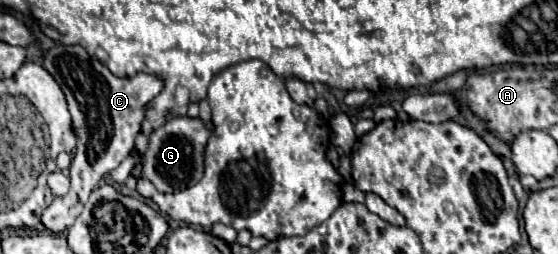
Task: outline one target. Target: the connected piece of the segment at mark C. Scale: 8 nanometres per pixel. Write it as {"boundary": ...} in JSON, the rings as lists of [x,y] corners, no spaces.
{"boundary":[[[55,44],[49,48],[43,58],[43,68],[61,86],[73,120],[73,132],[77,136],[77,146],[69,168],[71,190],[67,196],[55,198],[53,204],[49,204],[41,214],[43,226],[49,232],[59,234],[67,230],[81,214],[91,190],[99,186],[103,174],[117,168],[133,152],[135,138],[141,132],[141,124],[145,120],[145,108],[163,90],[163,80],[145,72],[139,72],[131,78],[115,76],[107,66],[103,66],[97,58],[91,58],[85,48],[77,44]]]}

